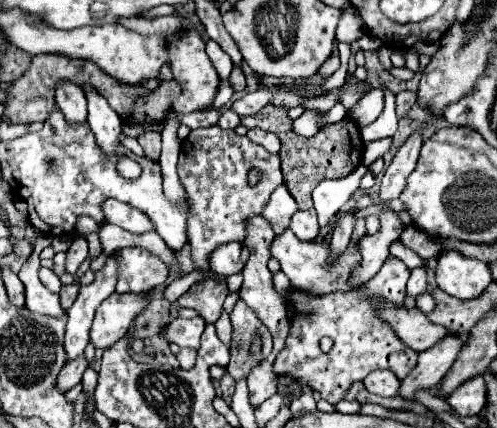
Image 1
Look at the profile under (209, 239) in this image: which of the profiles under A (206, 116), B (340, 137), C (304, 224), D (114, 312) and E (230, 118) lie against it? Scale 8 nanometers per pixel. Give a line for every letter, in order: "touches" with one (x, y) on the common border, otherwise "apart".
A: touches (204, 127)
B: touches (281, 168)
C: apart
D: apart
E: touches (224, 128)

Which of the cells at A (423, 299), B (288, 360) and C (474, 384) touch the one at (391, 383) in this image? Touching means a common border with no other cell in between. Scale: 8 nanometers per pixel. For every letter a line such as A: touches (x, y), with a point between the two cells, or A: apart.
A: apart
B: touches (384, 369)
C: apart

